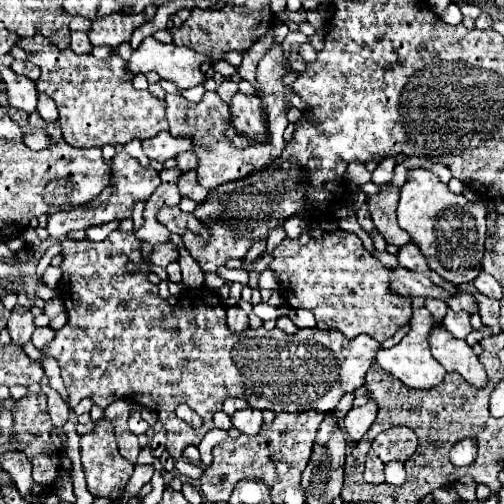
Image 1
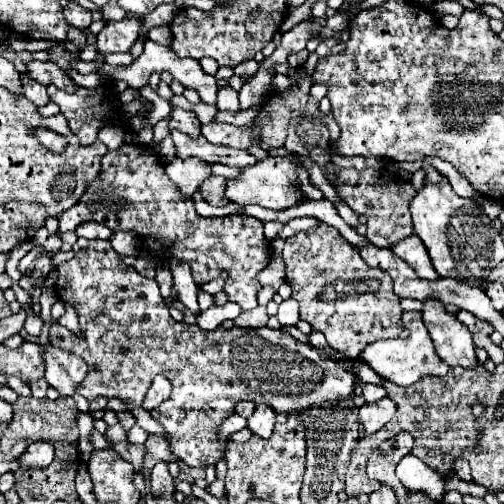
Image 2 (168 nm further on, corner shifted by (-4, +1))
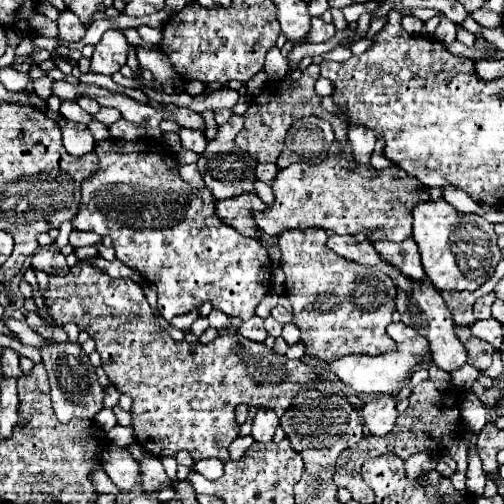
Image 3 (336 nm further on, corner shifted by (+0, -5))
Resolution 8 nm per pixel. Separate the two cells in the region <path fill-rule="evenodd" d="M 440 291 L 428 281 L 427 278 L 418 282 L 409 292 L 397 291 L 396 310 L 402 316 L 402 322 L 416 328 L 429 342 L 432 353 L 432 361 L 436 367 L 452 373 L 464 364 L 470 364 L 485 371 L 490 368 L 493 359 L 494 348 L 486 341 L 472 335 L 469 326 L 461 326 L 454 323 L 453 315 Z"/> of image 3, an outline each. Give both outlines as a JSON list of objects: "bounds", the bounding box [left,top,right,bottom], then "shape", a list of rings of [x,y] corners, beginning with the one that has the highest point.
[{"bounds":[396,278,468,373],"shape":[[[425,278],[425,280],[418,282],[409,292],[397,291],[396,310],[402,316],[401,321],[403,323],[416,328],[428,340],[432,361],[436,367],[452,373],[467,364],[468,353],[455,334],[457,324],[454,323],[452,312],[448,310],[449,308],[444,301],[440,291],[436,290],[436,287]]]},{"bounds":[455,325,495,371],"shape":[[[456,325],[455,334],[464,345],[464,349],[467,350],[467,363],[480,371],[489,369],[493,361],[492,353],[495,350],[491,344],[473,336],[469,326]]]}]

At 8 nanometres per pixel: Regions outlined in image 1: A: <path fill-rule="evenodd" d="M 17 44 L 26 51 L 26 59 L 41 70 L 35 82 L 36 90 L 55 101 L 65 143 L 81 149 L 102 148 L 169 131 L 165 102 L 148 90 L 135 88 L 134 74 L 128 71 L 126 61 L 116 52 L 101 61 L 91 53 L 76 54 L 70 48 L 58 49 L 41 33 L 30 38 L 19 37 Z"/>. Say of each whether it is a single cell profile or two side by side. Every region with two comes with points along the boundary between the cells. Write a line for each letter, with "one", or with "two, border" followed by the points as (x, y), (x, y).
A: one

